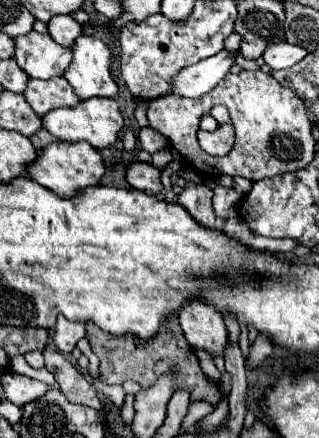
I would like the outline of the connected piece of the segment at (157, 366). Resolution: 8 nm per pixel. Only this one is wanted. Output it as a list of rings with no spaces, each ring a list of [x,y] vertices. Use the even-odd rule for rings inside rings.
[[[169,314],[165,324],[163,324],[163,330],[155,338],[149,338],[147,342],[139,342],[139,338],[131,338],[131,334],[127,338],[115,338],[115,336],[99,330],[93,322],[87,324],[87,340],[91,344],[91,350],[101,360],[101,380],[105,384],[121,384],[125,380],[135,380],[143,388],[147,388],[163,372],[177,370],[177,374],[179,374],[177,390],[181,390],[181,388],[189,390],[191,392],[191,402],[195,402],[195,400],[209,400],[215,406],[219,402],[219,398],[221,398],[219,388],[215,384],[207,382],[205,374],[201,372],[201,366],[199,366],[199,360],[197,360],[193,348],[183,338],[183,332],[181,332],[179,322],[177,322],[177,314]],[[175,338],[177,338],[177,344],[173,344]],[[113,352],[115,354],[117,352],[125,352],[125,358],[121,358],[121,360],[119,360],[119,356],[113,358]]]

